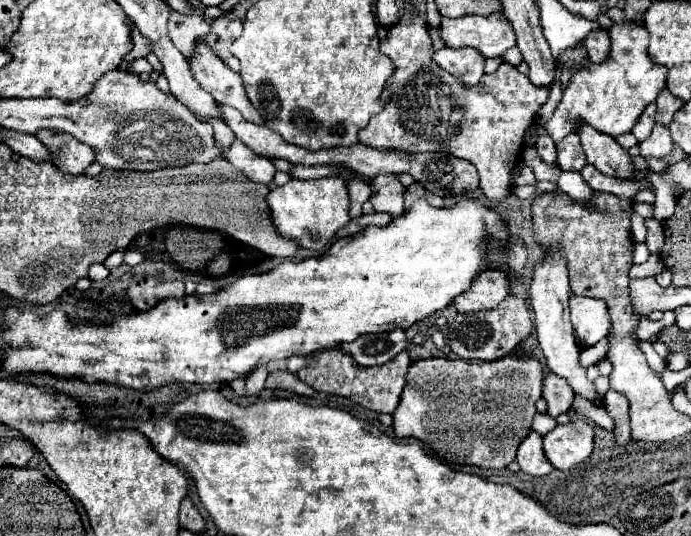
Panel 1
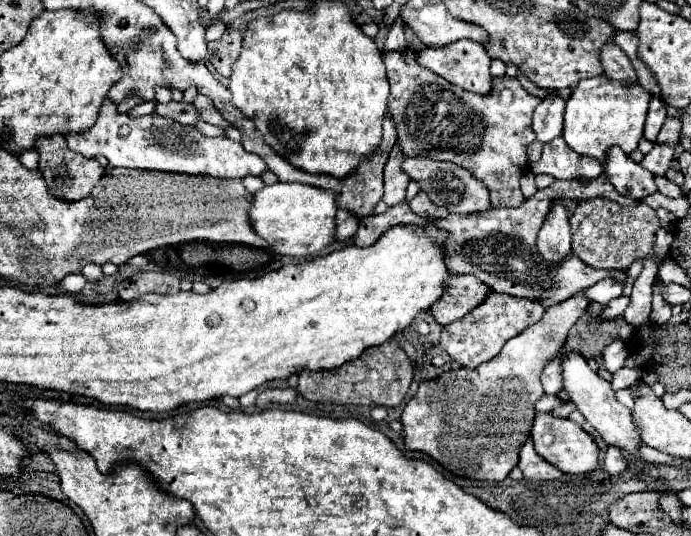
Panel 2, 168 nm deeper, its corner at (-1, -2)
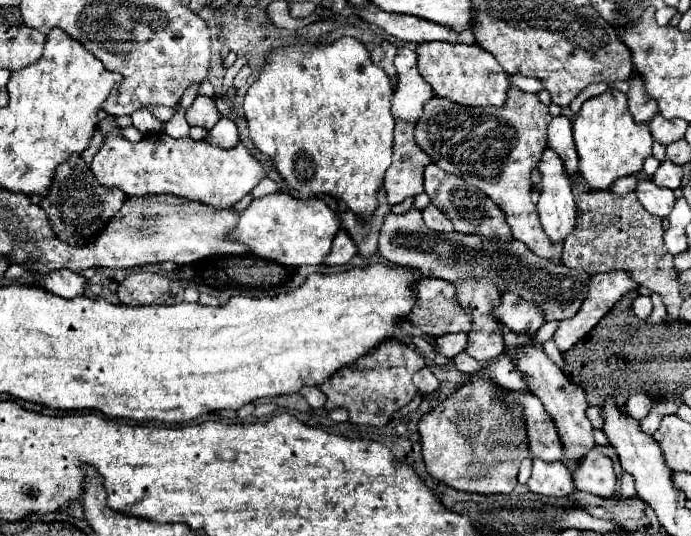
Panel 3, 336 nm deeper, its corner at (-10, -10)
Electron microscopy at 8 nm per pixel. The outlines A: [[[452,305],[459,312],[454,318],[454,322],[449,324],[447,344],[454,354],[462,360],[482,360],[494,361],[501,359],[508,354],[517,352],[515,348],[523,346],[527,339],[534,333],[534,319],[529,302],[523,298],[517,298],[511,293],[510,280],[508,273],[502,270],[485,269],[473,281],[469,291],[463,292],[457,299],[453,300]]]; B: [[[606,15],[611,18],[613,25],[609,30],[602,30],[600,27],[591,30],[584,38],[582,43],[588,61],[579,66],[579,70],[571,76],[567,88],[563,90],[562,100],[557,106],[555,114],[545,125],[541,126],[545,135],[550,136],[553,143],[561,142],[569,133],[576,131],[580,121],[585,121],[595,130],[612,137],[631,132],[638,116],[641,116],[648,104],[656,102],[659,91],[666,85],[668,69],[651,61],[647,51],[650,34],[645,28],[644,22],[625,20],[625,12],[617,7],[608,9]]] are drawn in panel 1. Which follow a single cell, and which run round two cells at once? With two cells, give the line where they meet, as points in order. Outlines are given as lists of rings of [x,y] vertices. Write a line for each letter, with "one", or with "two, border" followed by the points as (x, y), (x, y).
A: two, border (511, 294), (509, 293), (491, 309), (459, 313)
B: two, border (608, 30), (607, 34), (610, 41), (608, 55), (603, 61), (587, 62)

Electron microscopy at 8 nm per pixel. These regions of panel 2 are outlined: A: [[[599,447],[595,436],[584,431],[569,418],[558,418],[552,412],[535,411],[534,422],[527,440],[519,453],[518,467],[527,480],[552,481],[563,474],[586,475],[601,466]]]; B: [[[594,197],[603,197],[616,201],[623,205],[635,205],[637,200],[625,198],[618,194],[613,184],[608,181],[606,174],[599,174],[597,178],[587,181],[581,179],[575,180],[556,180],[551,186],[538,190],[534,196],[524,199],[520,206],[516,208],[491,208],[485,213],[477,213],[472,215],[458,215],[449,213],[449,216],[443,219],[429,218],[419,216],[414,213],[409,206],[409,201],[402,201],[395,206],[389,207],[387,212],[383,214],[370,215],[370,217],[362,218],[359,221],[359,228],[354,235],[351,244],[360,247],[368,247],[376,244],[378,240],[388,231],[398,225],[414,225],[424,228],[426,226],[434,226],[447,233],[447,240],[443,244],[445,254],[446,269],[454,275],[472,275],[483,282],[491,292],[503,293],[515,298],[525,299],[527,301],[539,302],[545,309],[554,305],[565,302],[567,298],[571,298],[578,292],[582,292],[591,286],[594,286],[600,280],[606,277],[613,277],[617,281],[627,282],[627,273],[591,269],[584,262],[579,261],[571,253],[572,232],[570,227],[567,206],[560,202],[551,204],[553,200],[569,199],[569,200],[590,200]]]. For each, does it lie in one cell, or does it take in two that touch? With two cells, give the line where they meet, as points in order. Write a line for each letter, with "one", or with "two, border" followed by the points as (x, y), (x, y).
A: two, border (530, 438), (533, 449), (547, 461), (553, 463), (563, 473)
B: two, border (551, 204), (536, 233), (536, 247), (539, 253), (550, 262), (557, 262), (571, 253)

